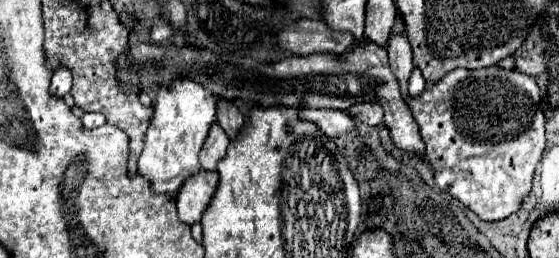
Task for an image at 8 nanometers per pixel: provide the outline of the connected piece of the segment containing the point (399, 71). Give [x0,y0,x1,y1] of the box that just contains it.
[389,32,413,98]

